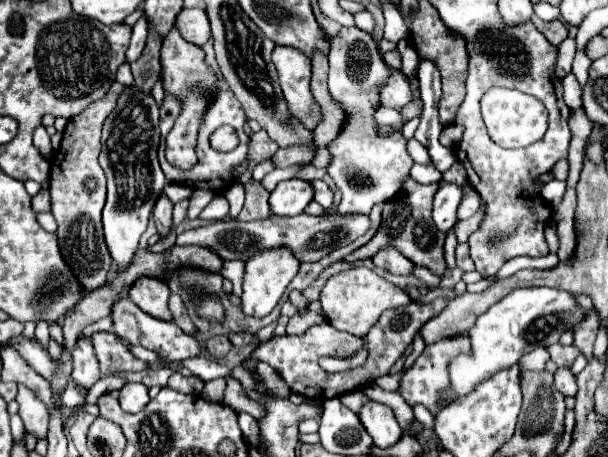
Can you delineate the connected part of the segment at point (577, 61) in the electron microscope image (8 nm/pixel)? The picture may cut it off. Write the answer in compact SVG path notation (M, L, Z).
M578 50L578 52L576 52L576 58L574 58L574 64L572 64L572 74L576 76L576 80L578 80L580 86L584 86L586 80L588 80L590 64L592 64L592 62L586 58L584 50Z

